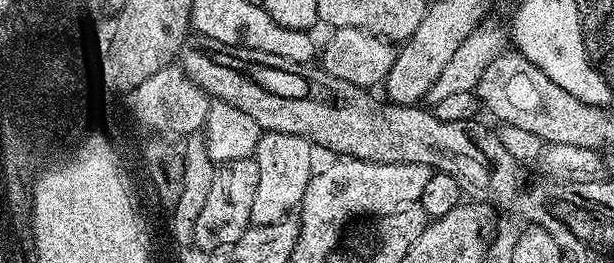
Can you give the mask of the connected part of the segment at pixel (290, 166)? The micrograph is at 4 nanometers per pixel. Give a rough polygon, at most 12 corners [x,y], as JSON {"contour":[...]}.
{"contour":[[266,132],[251,221],[271,224],[301,205],[316,171],[310,141]]}

